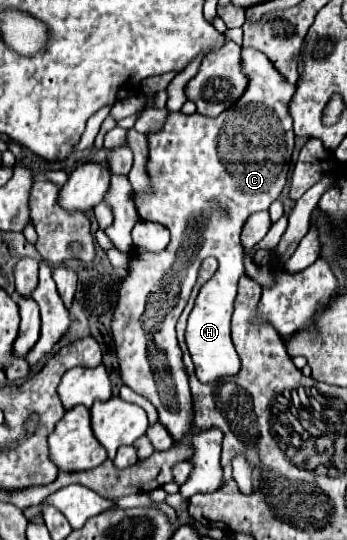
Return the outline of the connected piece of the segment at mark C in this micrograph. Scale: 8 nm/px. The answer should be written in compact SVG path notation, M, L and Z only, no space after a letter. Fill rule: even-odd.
M253 48L241 50L241 70L245 70L249 86L245 88L245 96L241 96L233 108L215 118L169 112L163 128L147 134L147 174L151 180L151 192L133 194L133 202L141 220L159 222L169 228L171 242L163 252L133 248L127 276L117 290L117 308L111 320L113 336L123 338L115 340L123 384L155 404L159 422L169 430L175 444L183 442L187 434L193 434L189 440L193 454L187 458L187 462L193 464L193 470L187 482L179 488L183 498L213 492L221 486L219 454L223 434L217 428L197 430L193 426L193 398L185 378L175 324L191 296L199 264L207 256L215 256L221 262L221 248L241 248L239 234L247 216L259 210L269 210L271 202L277 200L287 182L295 138L293 120L289 116L289 98L293 96L295 86L277 74L265 54ZM193 140L197 142L197 150L193 152L193 146L189 144L187 166L183 166L181 172L179 142Z

